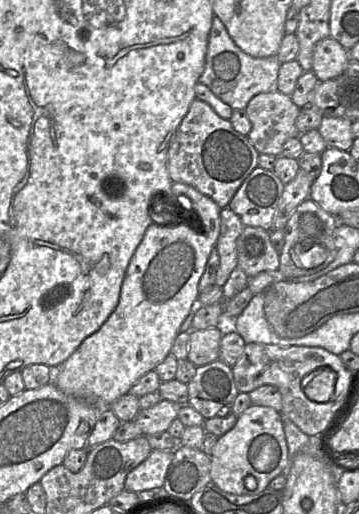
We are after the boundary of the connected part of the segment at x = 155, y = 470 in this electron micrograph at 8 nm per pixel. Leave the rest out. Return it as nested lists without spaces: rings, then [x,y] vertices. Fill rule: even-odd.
[[[152,450],[148,458],[128,473],[124,489],[141,492],[163,487],[174,450]]]

